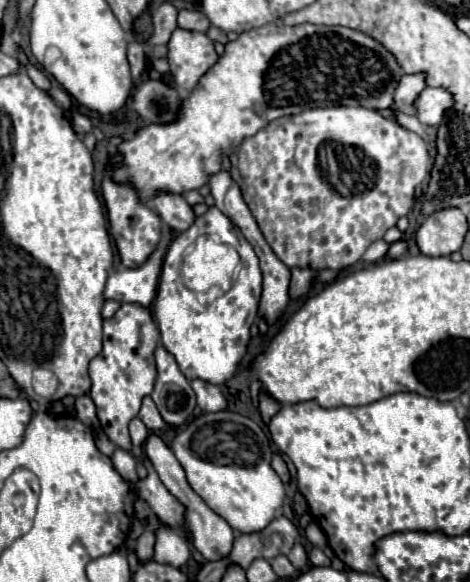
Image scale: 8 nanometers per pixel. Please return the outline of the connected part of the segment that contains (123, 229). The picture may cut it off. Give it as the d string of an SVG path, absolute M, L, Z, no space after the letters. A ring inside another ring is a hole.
M108 169L104 175L102 195L104 195L106 209L108 209L110 233L116 241L122 265L124 267L138 267L138 263L146 263L146 259L150 257L150 251L154 251L154 247L158 247L158 239L162 237L160 217L140 201L138 193L132 185L114 183L112 181L112 169Z

